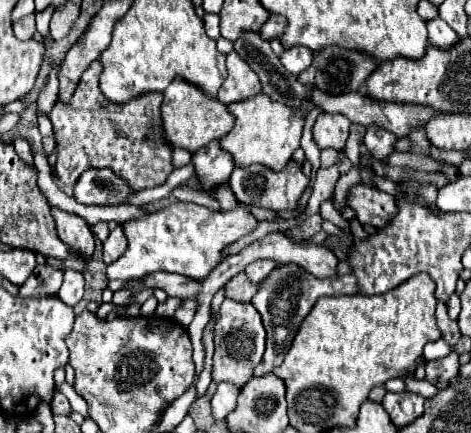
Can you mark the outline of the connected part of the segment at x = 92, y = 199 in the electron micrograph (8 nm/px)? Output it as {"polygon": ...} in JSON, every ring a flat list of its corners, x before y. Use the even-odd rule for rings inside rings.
{"polygon":[[89,167,75,183,75,199,83,205,97,205,97,207,109,207,109,205,123,205,131,195,137,191,119,177,113,169,103,167]]}

